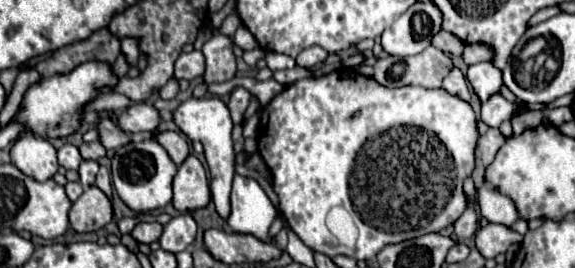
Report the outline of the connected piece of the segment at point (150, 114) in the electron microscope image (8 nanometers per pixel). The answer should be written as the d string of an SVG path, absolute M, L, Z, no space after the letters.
M135 103L117 117L117 125L123 131L157 131L161 115L153 103Z

